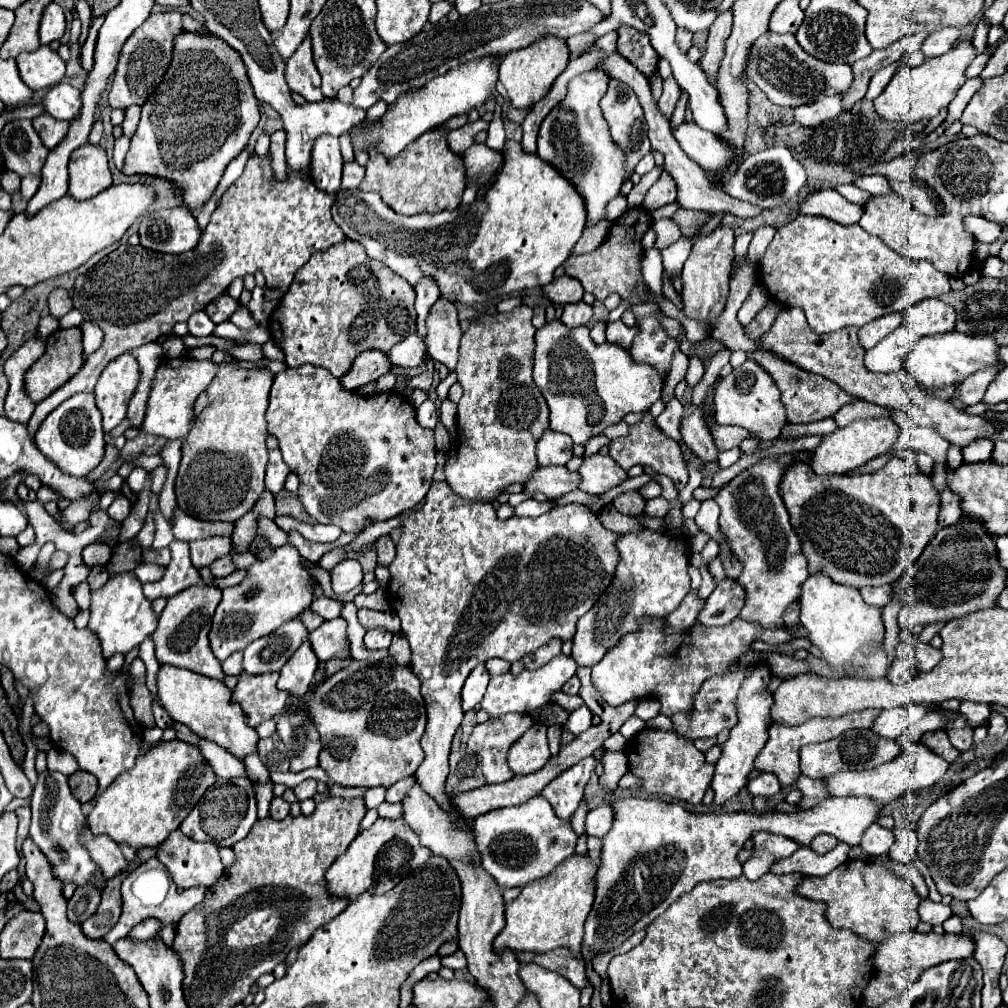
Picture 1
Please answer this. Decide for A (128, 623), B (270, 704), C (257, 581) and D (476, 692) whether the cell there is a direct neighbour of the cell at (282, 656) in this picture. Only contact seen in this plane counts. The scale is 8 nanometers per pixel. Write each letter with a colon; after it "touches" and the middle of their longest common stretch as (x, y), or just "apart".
A: apart
B: touches (260, 673)
C: touches (270, 631)
D: apart

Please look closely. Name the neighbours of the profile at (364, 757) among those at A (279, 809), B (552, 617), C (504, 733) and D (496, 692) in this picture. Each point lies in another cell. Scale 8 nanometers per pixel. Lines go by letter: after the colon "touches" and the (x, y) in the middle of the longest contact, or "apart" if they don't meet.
A: apart
B: touches (425, 715)
C: apart
D: apart

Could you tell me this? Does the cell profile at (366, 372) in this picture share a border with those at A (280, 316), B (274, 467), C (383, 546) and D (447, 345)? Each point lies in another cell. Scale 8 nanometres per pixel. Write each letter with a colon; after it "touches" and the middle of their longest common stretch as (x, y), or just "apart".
A: touches (353, 361)
B: apart
C: apart
D: apart

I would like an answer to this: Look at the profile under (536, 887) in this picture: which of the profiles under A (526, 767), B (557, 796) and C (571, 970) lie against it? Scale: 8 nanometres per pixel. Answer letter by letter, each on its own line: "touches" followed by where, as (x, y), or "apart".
A: apart
B: apart
C: touches (551, 950)

